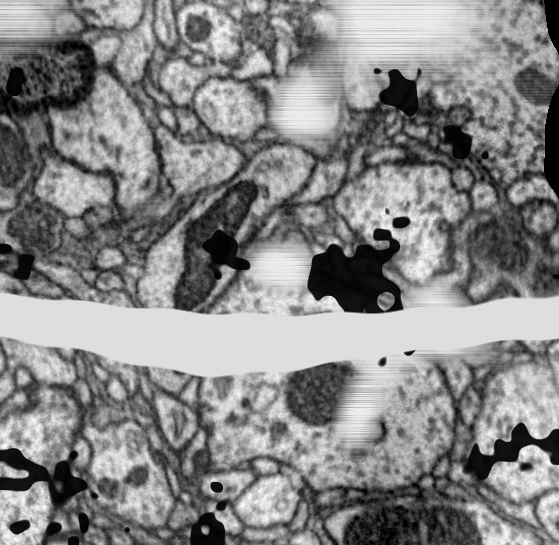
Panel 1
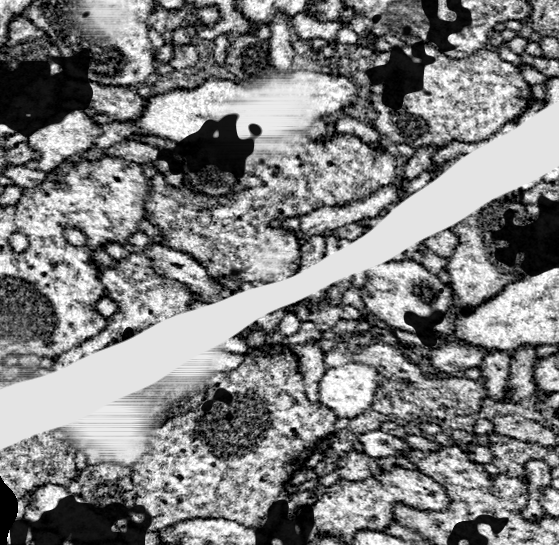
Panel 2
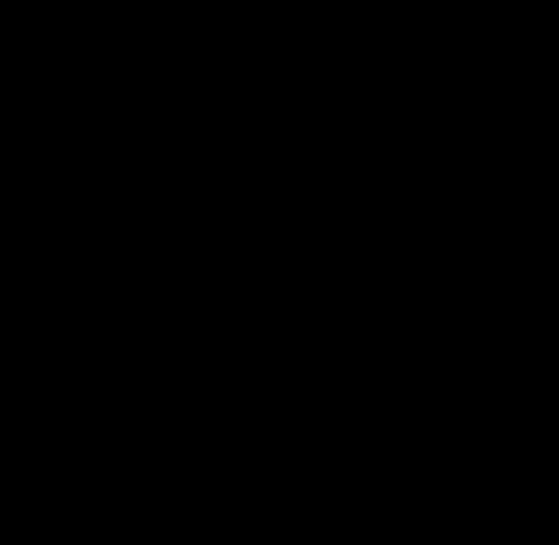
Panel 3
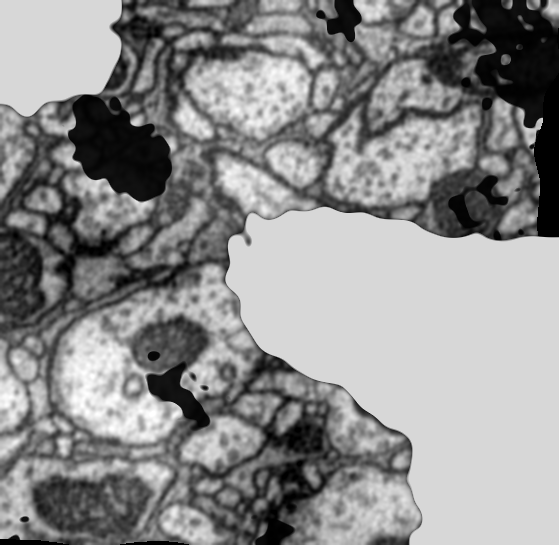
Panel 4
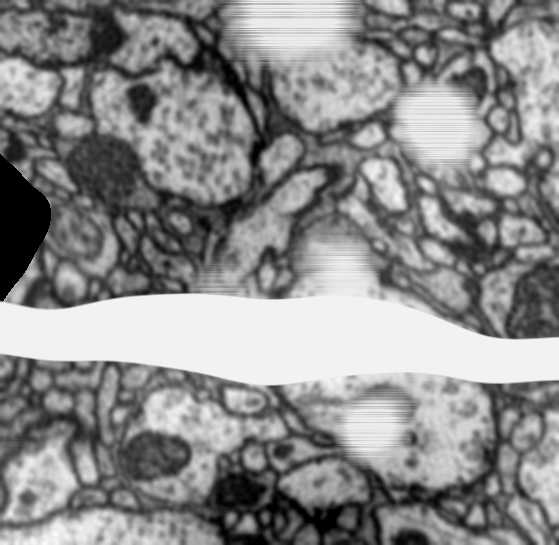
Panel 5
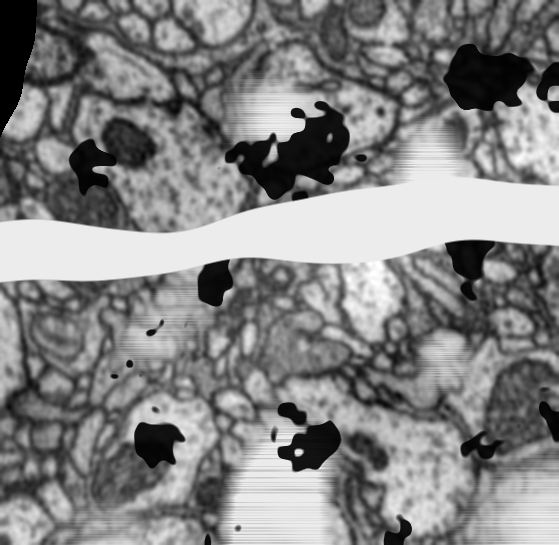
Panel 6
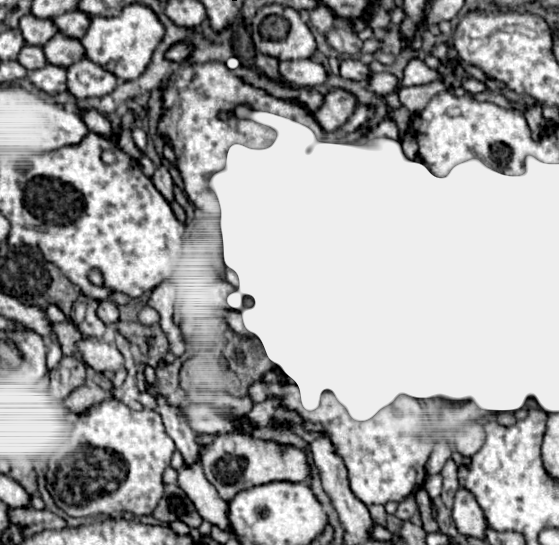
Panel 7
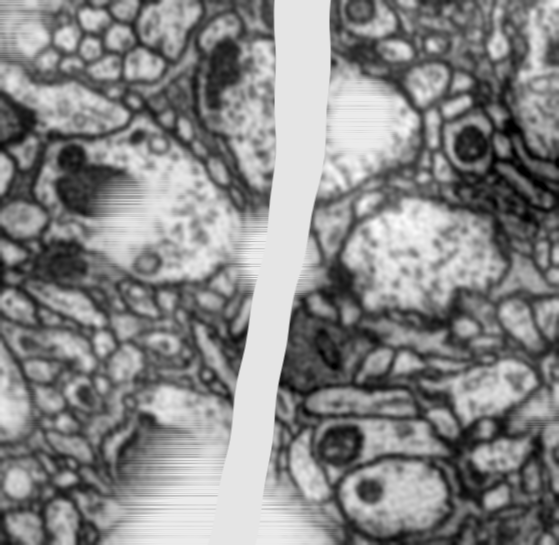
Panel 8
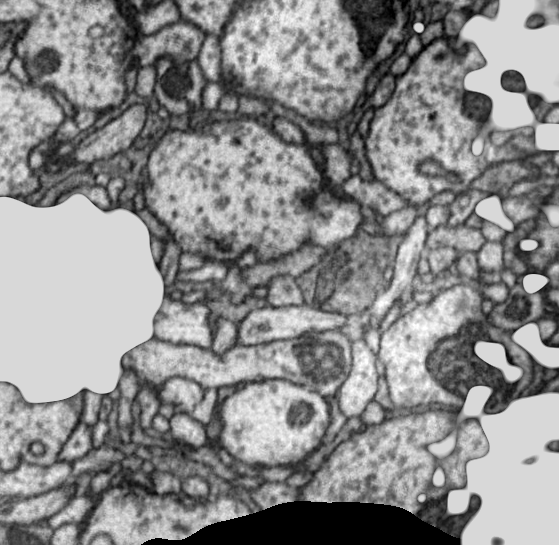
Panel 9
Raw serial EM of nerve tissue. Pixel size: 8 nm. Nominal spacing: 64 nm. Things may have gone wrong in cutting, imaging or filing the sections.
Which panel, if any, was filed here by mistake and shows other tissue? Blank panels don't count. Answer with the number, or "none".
2

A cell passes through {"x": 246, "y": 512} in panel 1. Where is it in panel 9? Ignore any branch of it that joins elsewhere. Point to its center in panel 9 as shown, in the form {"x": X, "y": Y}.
{"x": 269, "y": 423}

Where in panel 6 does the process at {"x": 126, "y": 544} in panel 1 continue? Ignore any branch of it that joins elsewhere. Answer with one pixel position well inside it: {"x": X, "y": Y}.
{"x": 93, "y": 527}

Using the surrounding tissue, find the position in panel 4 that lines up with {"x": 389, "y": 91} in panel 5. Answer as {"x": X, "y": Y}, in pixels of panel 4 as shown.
{"x": 188, "y": 86}

